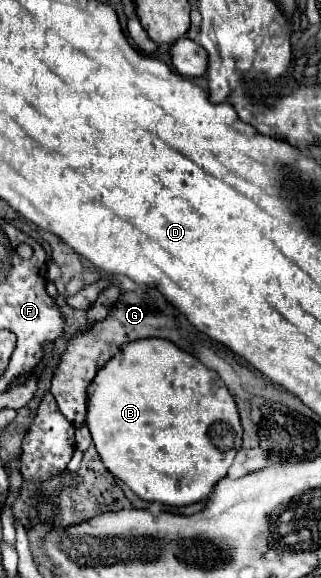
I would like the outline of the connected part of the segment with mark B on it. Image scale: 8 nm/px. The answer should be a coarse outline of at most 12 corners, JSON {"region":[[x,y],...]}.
{"region":[[133,341],[87,427],[139,499],[205,501],[243,437],[219,373]]}

